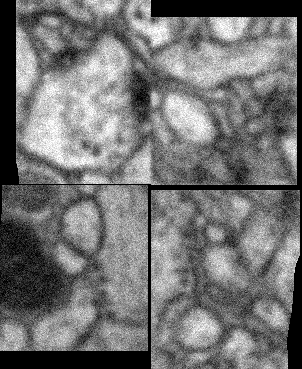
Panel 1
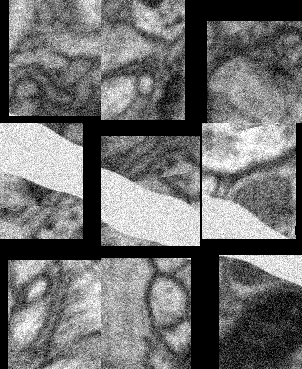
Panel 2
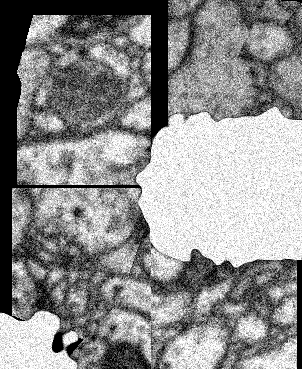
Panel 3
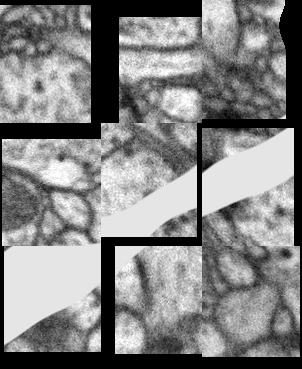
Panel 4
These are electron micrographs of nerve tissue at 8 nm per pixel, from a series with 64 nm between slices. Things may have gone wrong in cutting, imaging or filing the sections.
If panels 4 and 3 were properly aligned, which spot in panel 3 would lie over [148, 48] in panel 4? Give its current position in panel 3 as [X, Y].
[126, 309]

